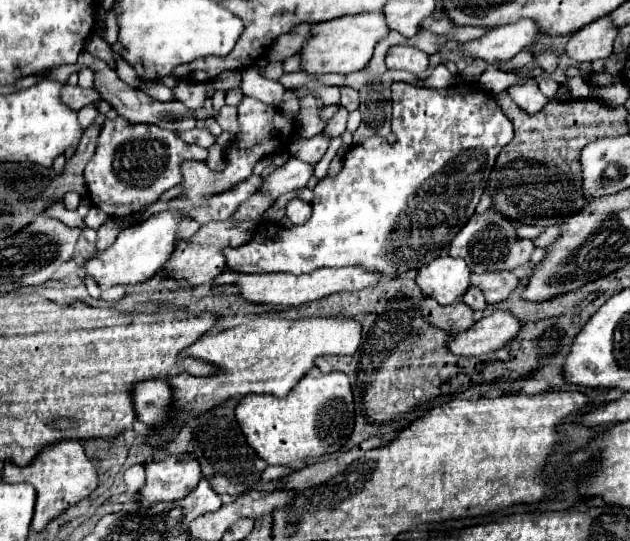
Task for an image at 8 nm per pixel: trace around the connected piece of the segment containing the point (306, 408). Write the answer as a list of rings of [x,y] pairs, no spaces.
[[[314,367],[282,399],[272,395],[246,395],[236,407],[236,421],[248,445],[268,465],[286,465],[336,453],[344,447],[354,427],[350,379],[342,371],[322,373]]]

